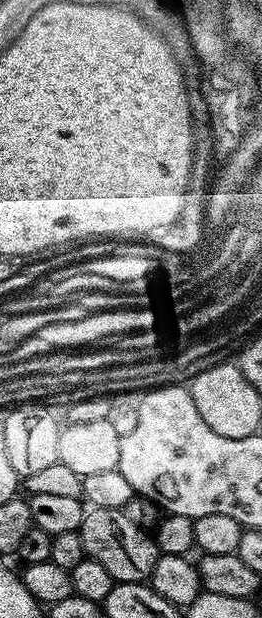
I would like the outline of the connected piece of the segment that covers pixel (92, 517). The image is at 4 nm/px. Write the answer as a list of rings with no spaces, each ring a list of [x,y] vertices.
[[[92,507],[81,522],[79,533],[86,555],[99,560],[99,564],[103,564],[103,568],[111,572],[114,583],[148,583],[152,579],[159,557],[154,535],[146,527],[135,524],[135,520],[128,518],[124,510]]]

